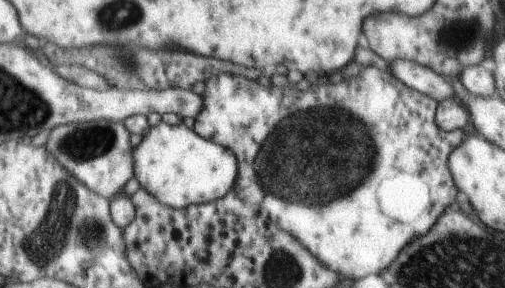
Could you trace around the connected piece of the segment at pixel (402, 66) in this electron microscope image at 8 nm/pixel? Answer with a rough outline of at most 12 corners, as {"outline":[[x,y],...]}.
{"outline":[[408,60],[388,72],[410,89],[436,98],[456,97],[450,79]]}

